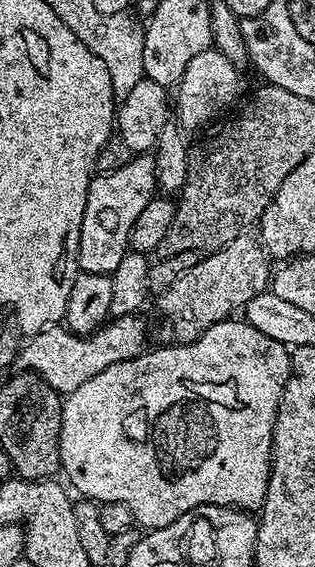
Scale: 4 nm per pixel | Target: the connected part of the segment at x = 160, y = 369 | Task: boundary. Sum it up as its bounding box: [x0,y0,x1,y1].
[59,320,291,530]

